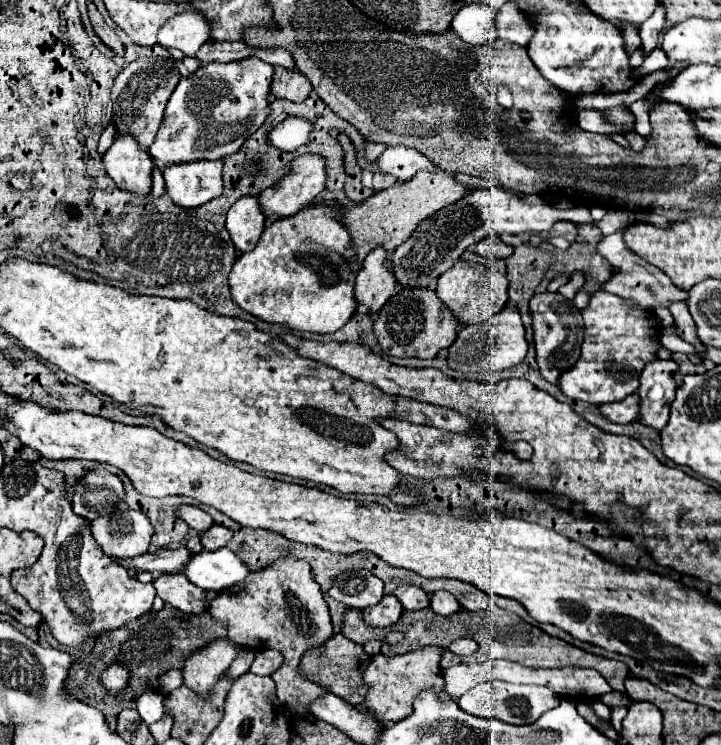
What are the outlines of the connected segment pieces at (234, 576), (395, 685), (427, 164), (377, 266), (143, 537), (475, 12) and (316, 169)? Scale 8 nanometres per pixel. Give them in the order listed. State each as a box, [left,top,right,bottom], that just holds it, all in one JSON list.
[[183,547,249,591],[363,647,447,725],[377,145,435,183],[355,249,395,315],[91,511,153,559],[451,5,497,45],[259,155,323,219]]

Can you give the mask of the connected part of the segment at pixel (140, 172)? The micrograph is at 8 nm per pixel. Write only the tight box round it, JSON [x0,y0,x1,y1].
[103,137,153,197]

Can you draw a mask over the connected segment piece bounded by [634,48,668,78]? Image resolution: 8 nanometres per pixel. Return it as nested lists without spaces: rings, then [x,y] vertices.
[[[656,48],[645,57],[644,63],[634,71],[634,75],[638,78],[641,75],[661,70],[667,62],[668,57],[665,55],[665,52],[661,48]]]

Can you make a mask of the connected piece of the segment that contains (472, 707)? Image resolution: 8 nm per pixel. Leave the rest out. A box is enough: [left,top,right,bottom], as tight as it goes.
[459,681,561,725]

